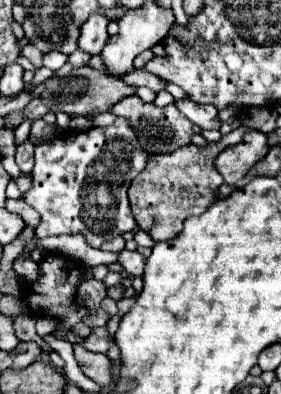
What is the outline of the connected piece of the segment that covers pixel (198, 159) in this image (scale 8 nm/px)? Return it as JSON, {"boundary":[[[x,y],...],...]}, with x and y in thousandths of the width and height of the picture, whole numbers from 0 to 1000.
{"boundary":[[[854,317],[840,332],[826,332],[811,348],[790,348],[769,363],[769,388],[754,388],[754,368],[740,378],[705,378],[690,368],[655,373],[641,388],[598,388],[598,393],[534,393],[527,419],[512,434],[470,459],[456,480],[456,505],[470,541],[484,551],[484,566],[505,586],[520,586],[548,612],[598,612],[626,602],[655,571],[662,551],[719,546],[754,510],[769,510],[769,485],[790,470],[783,439],[762,429],[762,398],[797,383],[804,373],[847,363],[868,338],[883,338],[890,322]]]}

